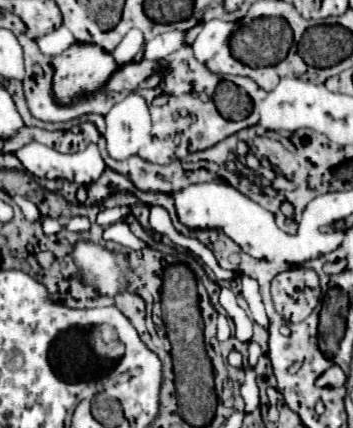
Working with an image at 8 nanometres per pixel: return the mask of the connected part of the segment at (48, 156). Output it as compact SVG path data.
M31 142L17 152L17 158L23 162L25 170L37 178L63 178L81 186L91 186L107 168L97 144L89 144L81 152L61 154L53 152L53 148L45 148L45 144Z

